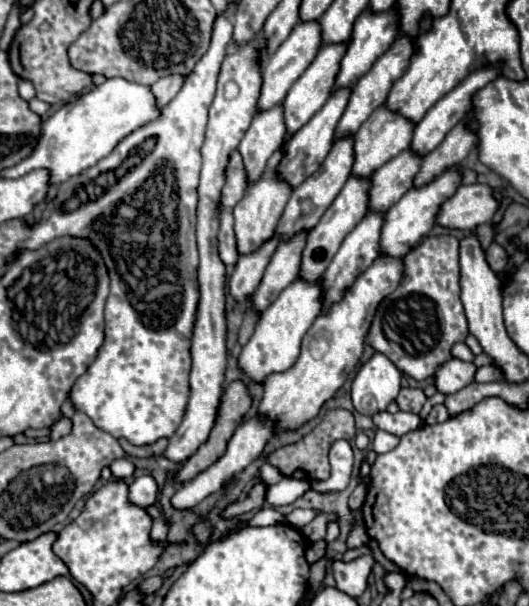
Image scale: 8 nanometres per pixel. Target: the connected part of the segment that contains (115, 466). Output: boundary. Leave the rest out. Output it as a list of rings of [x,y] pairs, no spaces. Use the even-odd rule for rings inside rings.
[[[118,459],[118,461],[113,461],[109,468],[112,475],[118,479],[126,479],[126,477],[130,477],[130,475],[136,471],[134,463],[130,463],[128,459]]]

